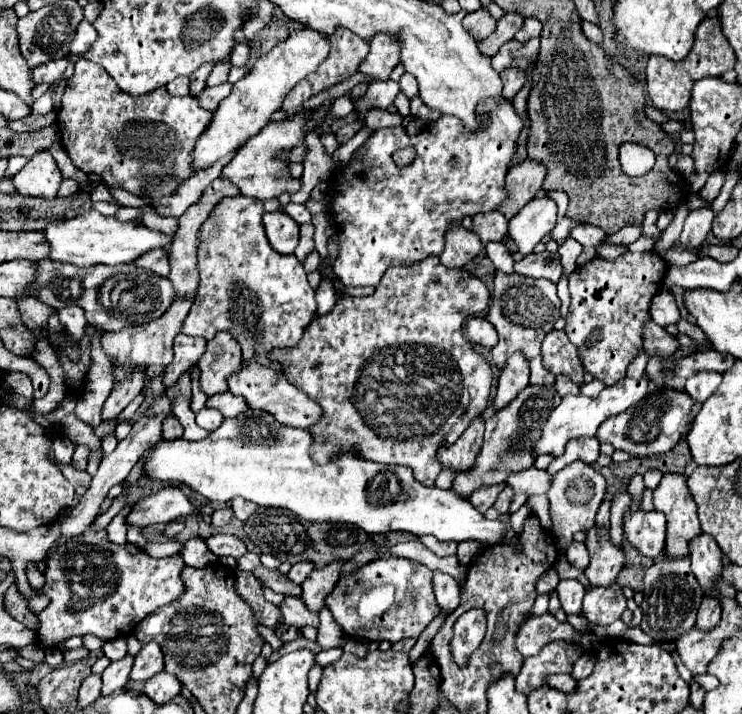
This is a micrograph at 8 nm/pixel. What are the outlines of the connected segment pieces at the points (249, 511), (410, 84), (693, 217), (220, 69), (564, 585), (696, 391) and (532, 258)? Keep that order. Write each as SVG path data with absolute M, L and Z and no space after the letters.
M235 497L235 499L231 501L231 509L233 509L233 513L235 513L237 519L245 521L245 517L251 517L251 515L257 511L257 505L253 505L251 501L245 501L245 499L241 499L241 497Z
M405 73L405 75L401 77L399 85L401 85L401 93L405 93L409 99L413 99L413 97L417 95L417 81L415 81L415 77L413 77L413 75Z
M701 207L701 209L693 209L689 211L683 231L681 231L681 245L685 249L699 249L707 237L707 233L711 231L711 223L713 223L715 213L711 211L711 207Z
M217 63L207 79L207 87L215 87L215 85L221 85L227 81L227 75L229 75L229 69L231 69L231 63Z
M561 579L557 585L557 593L561 599L561 607L565 613L579 613L585 597L585 587L577 579Z
M701 371L695 373L693 377L689 377L685 381L685 391L697 401L703 403L721 383L721 375L719 373L709 373L709 371Z
M543 251L539 255L527 255L523 261L515 263L515 271L521 275L529 275L529 277L545 277L557 283L561 277L559 255L549 253L549 251Z

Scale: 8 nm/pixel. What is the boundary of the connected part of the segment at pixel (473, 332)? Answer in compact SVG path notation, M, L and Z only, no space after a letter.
M471 317L467 321L467 339L471 343L491 349L497 345L497 331L493 329L493 325L489 325L485 317Z

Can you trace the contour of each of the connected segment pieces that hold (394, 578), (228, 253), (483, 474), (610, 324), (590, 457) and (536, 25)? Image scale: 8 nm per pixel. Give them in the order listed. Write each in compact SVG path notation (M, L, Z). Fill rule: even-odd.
M385 555L351 573L343 573L329 597L325 597L325 607L343 633L355 639L397 643L405 637L419 637L439 613L431 577L433 571L419 561Z
M229 197L213 209L213 213L207 217L207 221L201 225L199 231L199 251L197 251L197 267L199 267L199 287L195 303L183 323L185 335L191 337L203 337L213 339L219 331L231 333L243 347L243 357L259 355L261 365L273 367L275 371L281 371L277 363L271 363L267 359L267 353L275 347L285 349L293 347L309 321L313 321L315 315L315 291L311 289L307 275L303 271L303 263L297 261L295 255L281 255L277 253L263 231L263 203L253 197Z
M527 385L527 389L523 389L517 395L517 399L511 401L511 405L505 405L505 409L499 409L493 417L489 417L485 421L483 447L475 459L475 467L465 473L455 475L453 491L463 497L469 497L475 489L481 489L485 485L503 483L507 479L507 475L531 467L535 461L535 457L531 453L531 445L537 441L537 437L541 435L541 425L547 421L549 413L559 403L561 403L561 397L553 385L551 387Z
M655 251L623 253L615 261L593 257L585 265L577 267L569 275L571 305L565 317L565 333L569 341L579 349L579 357L585 369L601 379L605 385L613 385L625 377L627 365L637 357L643 347L643 325L649 317L649 303L659 291L665 277L665 261ZM599 329L601 339L595 347L587 347L591 333Z
M583 437L583 439L575 439L569 441L565 447L565 453L561 457L555 457L549 467L547 473L553 479L553 475L557 471L561 471L565 465L573 463L573 461L585 461L585 463L595 463L599 457L599 441L595 437Z
M527 17L525 19L525 25L517 31L517 35L515 35L515 39L517 41L529 41L531 37L539 37L539 33L541 33L541 21L537 21L537 17Z

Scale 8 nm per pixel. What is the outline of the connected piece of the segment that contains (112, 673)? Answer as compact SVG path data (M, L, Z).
M127 655L125 659L119 659L119 661L113 661L101 675L103 679L103 687L101 687L101 695L109 695L117 689L125 689L125 685L129 683L129 673L131 673L131 667L133 667L133 657Z

